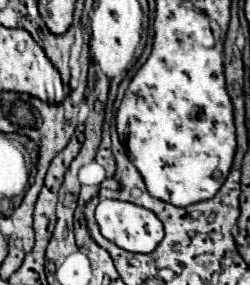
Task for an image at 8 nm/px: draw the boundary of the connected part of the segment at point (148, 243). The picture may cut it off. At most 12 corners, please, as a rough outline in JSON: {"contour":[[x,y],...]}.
{"contour":[[103,199],[101,235],[131,253],[153,253],[165,235],[153,211]]}

